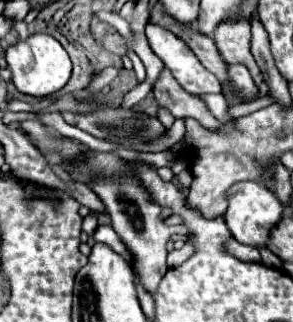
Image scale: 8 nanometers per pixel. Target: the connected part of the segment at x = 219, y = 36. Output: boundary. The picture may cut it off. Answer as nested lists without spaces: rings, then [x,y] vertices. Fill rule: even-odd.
[[[240,17],[222,23],[214,31],[214,43],[218,43],[218,53],[222,55],[222,59],[226,59],[226,63],[242,63],[248,67],[254,83],[260,89],[260,95],[268,93],[264,77],[250,53],[250,23]]]

